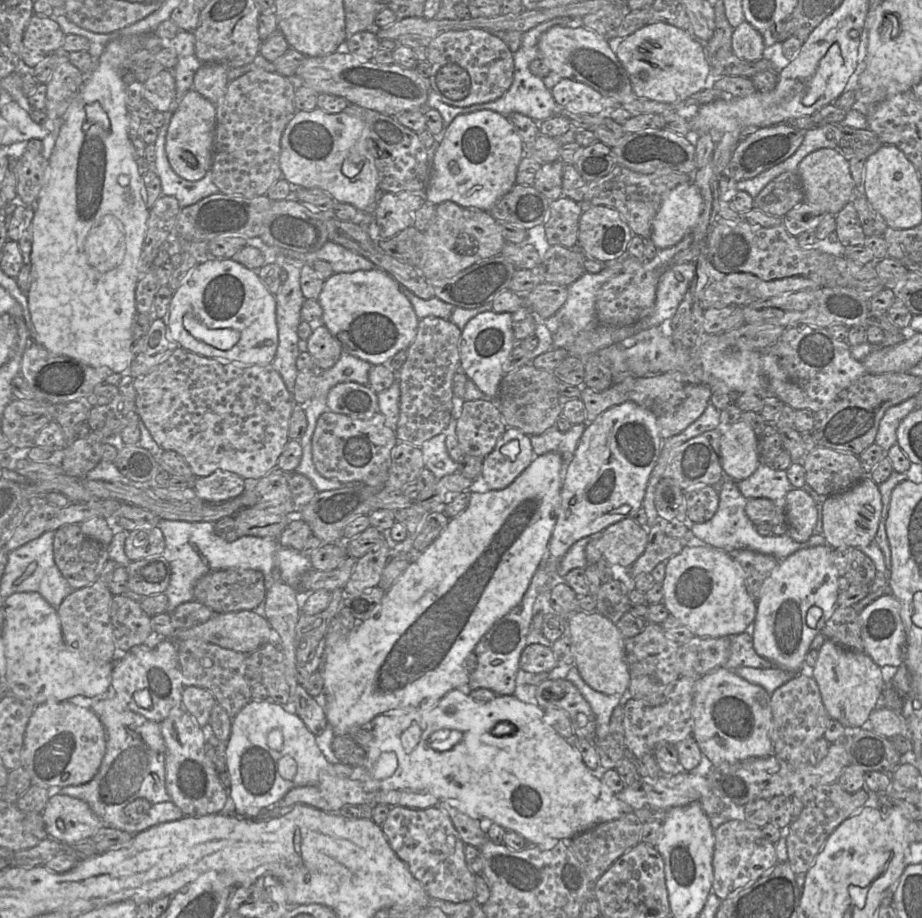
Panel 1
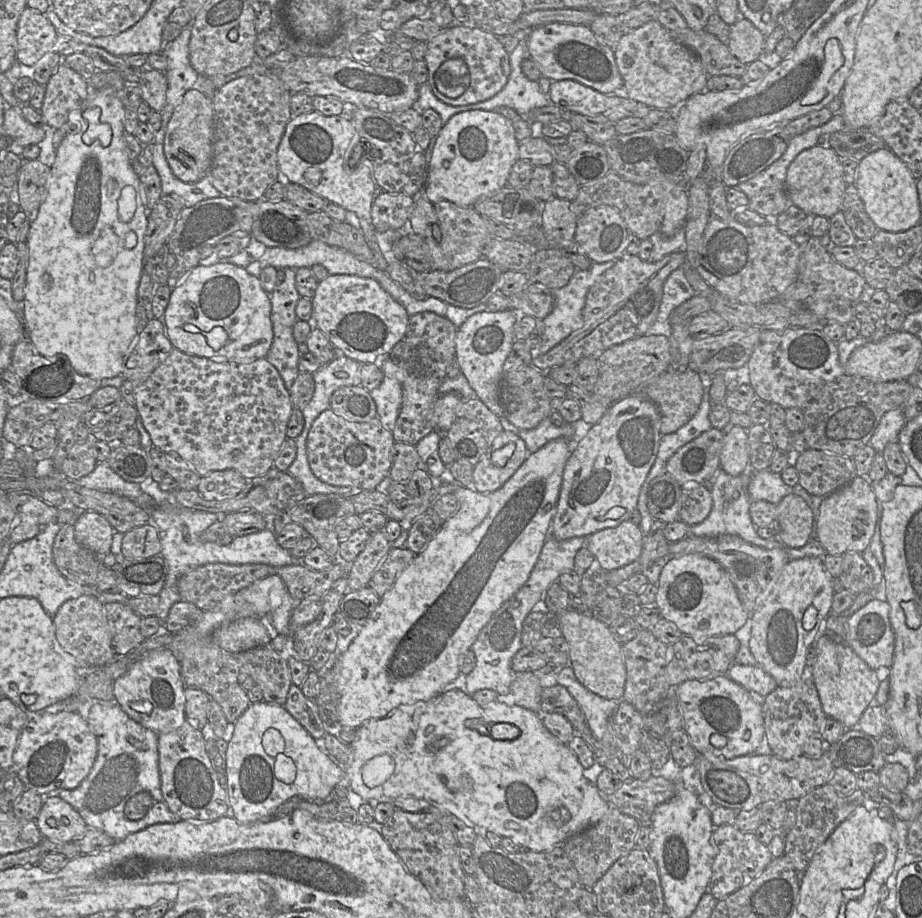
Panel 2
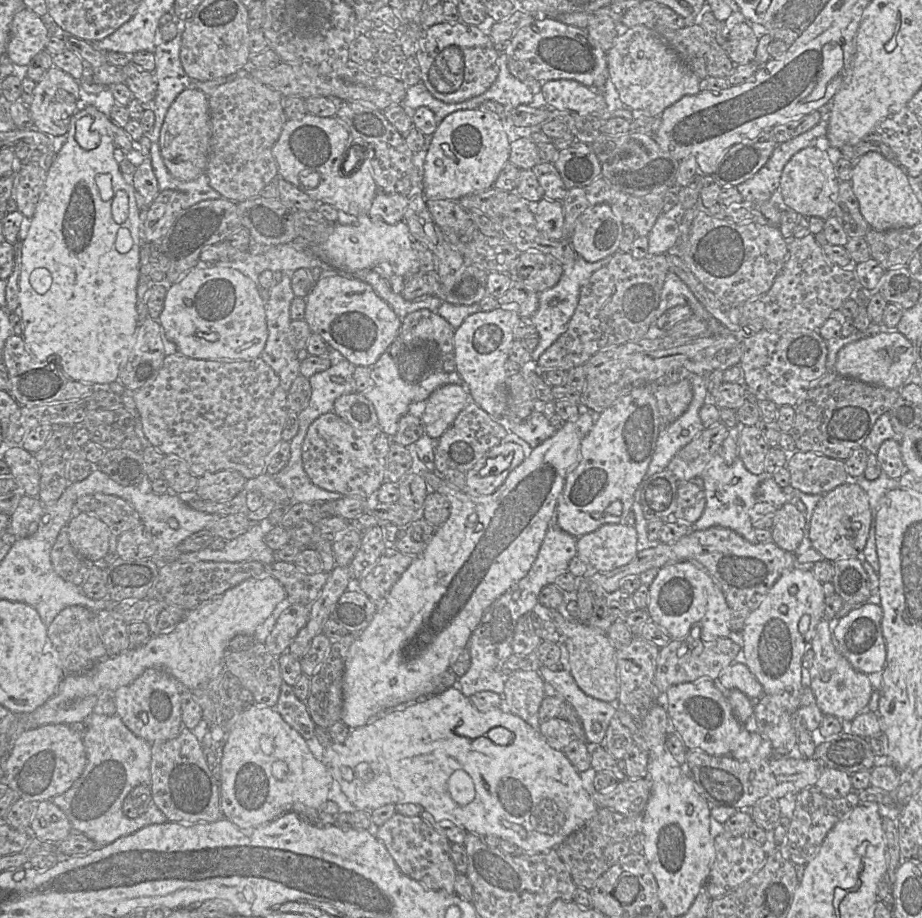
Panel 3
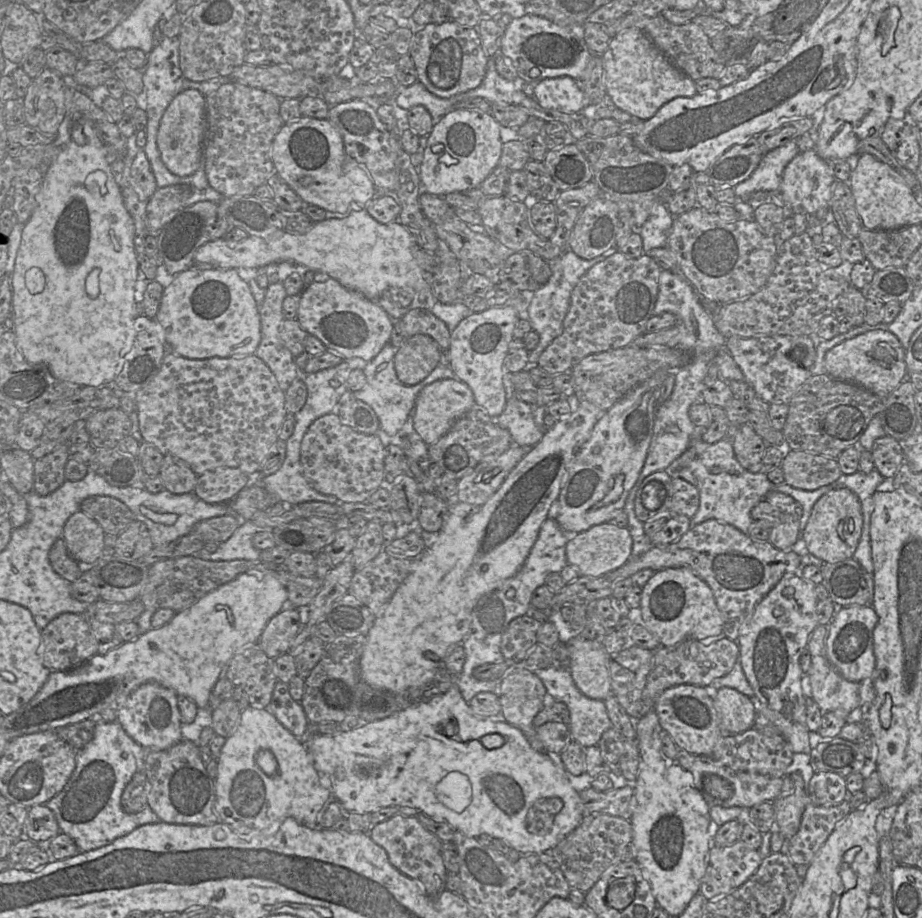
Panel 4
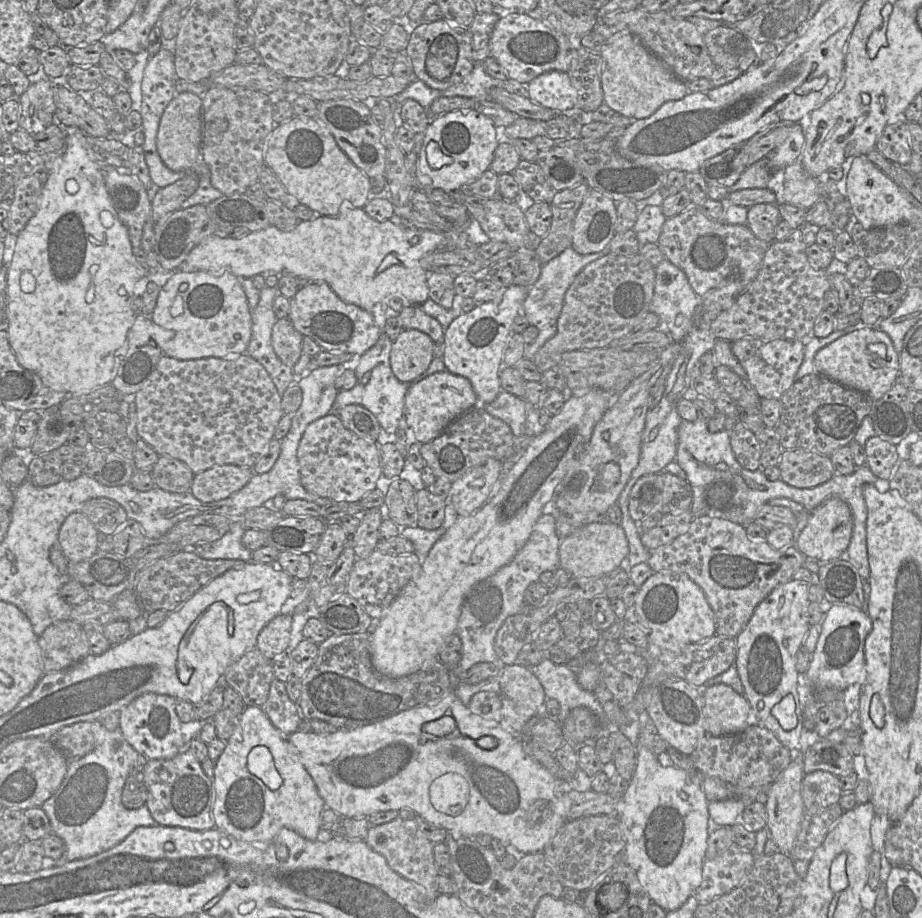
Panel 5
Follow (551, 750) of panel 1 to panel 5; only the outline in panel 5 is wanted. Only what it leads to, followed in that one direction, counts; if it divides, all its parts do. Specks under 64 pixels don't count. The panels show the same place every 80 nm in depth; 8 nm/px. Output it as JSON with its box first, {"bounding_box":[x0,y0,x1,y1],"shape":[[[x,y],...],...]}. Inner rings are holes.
{"bounding_box":[287,690,570,854],"shape":[[[452,690],[436,702],[402,711],[391,717],[366,726],[350,730],[337,730],[336,732],[327,734],[317,734],[313,731],[303,733],[302,731],[297,730],[287,736],[287,739],[298,751],[300,760],[312,777],[318,789],[318,793],[325,802],[325,806],[334,810],[342,818],[367,818],[376,812],[410,809],[414,811],[417,816],[435,826],[444,828],[448,833],[450,833],[450,831],[456,831],[462,837],[470,838],[477,834],[487,834],[502,841],[505,845],[511,845],[522,854],[542,852],[545,846],[554,838],[558,830],[569,820],[570,800],[566,795],[566,792],[561,790],[558,780],[545,767],[526,754],[523,748],[521,735],[513,733],[500,722],[485,720],[471,712],[468,705],[462,703],[456,696],[455,690]],[[449,772],[460,774],[469,784],[469,801],[463,812],[459,815],[449,815],[439,812],[434,808],[430,800],[429,788],[431,783],[439,776]]]}

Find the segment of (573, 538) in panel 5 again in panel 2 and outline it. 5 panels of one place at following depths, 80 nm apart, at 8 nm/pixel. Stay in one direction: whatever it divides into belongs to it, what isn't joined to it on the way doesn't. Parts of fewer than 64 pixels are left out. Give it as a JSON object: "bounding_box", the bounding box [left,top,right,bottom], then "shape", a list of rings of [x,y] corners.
{"bounding_box":[584,520,644,571],"shape":[[[625,520],[615,527],[587,536],[584,546],[594,555],[601,569],[612,571],[637,560],[643,543],[644,534],[640,526]]]}

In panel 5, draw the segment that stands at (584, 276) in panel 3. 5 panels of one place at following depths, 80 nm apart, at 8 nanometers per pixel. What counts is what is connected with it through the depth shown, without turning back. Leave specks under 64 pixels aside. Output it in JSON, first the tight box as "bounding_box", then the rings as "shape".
{"bounding_box":[522,247,610,360],"shape":[[[568,247],[558,256],[542,265],[539,278],[528,289],[522,308],[522,312],[526,315],[530,324],[539,330],[537,339],[530,345],[525,344],[524,355],[526,359],[533,360],[543,345],[556,335],[557,322],[562,311],[564,296],[575,277],[585,266],[609,253],[610,251],[606,247],[601,252],[581,255],[575,252],[572,247]]]}

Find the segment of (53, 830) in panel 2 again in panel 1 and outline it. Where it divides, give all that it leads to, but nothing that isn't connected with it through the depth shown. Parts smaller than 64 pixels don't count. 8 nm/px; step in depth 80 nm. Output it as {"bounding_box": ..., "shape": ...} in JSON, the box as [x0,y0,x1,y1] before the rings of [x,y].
{"bounding_box":[42,794,103,844],"shape":[[[62,794],[49,797],[42,816],[48,836],[67,844],[91,838],[103,826],[86,802]]]}

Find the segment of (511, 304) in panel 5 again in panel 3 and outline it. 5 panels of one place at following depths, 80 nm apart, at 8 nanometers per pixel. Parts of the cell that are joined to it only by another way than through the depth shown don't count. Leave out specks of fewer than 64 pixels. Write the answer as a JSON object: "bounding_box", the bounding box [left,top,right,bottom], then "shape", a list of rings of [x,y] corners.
{"bounding_box":[454,307,519,419],"shape":[[[501,307],[476,312],[466,317],[454,333],[456,371],[465,382],[470,400],[494,419],[507,415],[506,360],[515,339],[513,331],[519,318],[518,313]]]}

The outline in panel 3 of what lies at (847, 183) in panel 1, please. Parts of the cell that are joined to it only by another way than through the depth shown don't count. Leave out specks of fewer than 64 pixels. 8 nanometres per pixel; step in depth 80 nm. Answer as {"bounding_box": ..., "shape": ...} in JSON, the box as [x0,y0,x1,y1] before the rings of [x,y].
{"bounding_box":[776,146,839,221],"shape":[[[816,146],[800,150],[785,165],[776,200],[784,209],[790,209],[806,217],[816,216],[824,221],[834,213],[839,180],[834,170],[835,156],[832,151]]]}

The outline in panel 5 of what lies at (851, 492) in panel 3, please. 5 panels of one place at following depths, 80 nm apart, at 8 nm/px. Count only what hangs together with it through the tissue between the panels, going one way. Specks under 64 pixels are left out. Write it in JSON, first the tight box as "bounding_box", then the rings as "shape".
{"bounding_box":[793,498,853,563],"shape":[[[829,498],[810,512],[806,527],[793,544],[804,556],[824,563],[845,555],[852,532],[853,517],[849,505],[839,498]]]}

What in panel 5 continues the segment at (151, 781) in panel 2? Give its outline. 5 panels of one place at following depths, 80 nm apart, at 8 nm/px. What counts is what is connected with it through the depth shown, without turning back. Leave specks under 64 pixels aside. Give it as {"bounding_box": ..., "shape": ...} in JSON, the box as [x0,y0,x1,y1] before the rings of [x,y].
{"bounding_box":[41,724,159,861],"shape":[[[101,724],[94,749],[83,757],[69,761],[67,772],[61,785],[41,806],[50,820],[53,833],[65,843],[62,861],[73,861],[97,855],[122,842],[139,826],[151,827],[159,825],[146,805],[137,809],[128,809],[123,805],[121,799],[126,778],[134,764],[137,762],[145,765],[147,760],[144,755],[136,751],[127,742],[119,729],[109,731]]]}

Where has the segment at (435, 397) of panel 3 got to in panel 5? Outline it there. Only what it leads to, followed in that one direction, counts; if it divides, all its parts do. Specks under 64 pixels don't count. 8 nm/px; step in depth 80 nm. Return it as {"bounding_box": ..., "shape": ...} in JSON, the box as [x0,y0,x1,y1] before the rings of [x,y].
{"bounding_box":[404,370,479,444],"shape":[[[446,370],[434,373],[408,388],[404,419],[413,430],[417,441],[426,444],[438,438],[454,419],[479,404],[470,381]]]}

